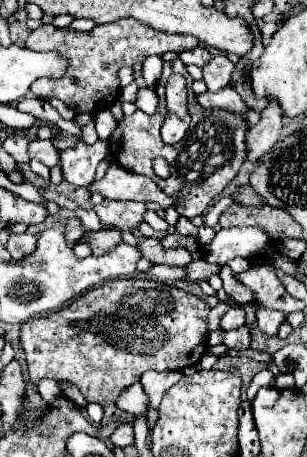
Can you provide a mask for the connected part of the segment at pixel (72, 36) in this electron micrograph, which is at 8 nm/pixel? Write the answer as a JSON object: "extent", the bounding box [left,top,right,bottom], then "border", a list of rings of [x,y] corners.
{"extent":[26,17,198,115],"border":[[[132,17],[96,25],[94,31],[90,31],[90,33],[58,29],[52,23],[42,25],[30,33],[30,37],[26,39],[26,47],[36,49],[36,51],[60,49],[60,53],[64,53],[72,61],[72,65],[68,67],[66,77],[60,81],[52,81],[52,79],[36,81],[36,85],[32,85],[32,93],[36,97],[56,97],[56,99],[64,101],[68,107],[72,107],[76,113],[94,115],[98,111],[108,109],[118,99],[120,85],[118,85],[116,73],[122,65],[142,63],[150,55],[162,57],[168,51],[180,53],[186,49],[194,49],[196,45],[198,45],[196,37],[190,37],[184,33],[166,33],[166,31],[154,29],[142,21],[136,21]]]}

